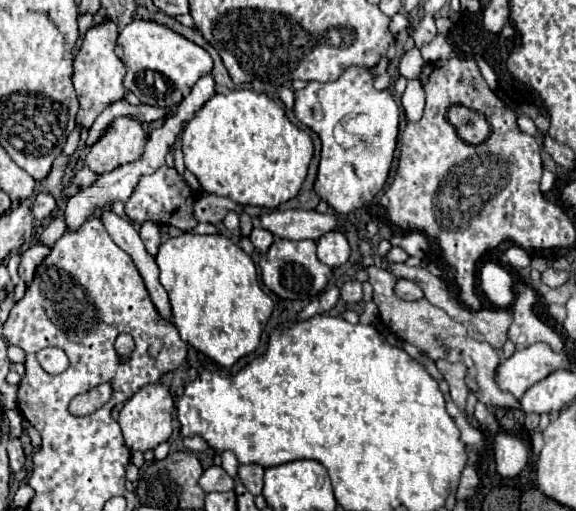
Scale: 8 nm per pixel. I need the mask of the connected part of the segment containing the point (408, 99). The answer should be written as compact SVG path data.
M419 79L409 80L401 97L401 105L408 122L416 122L423 116L425 91Z

